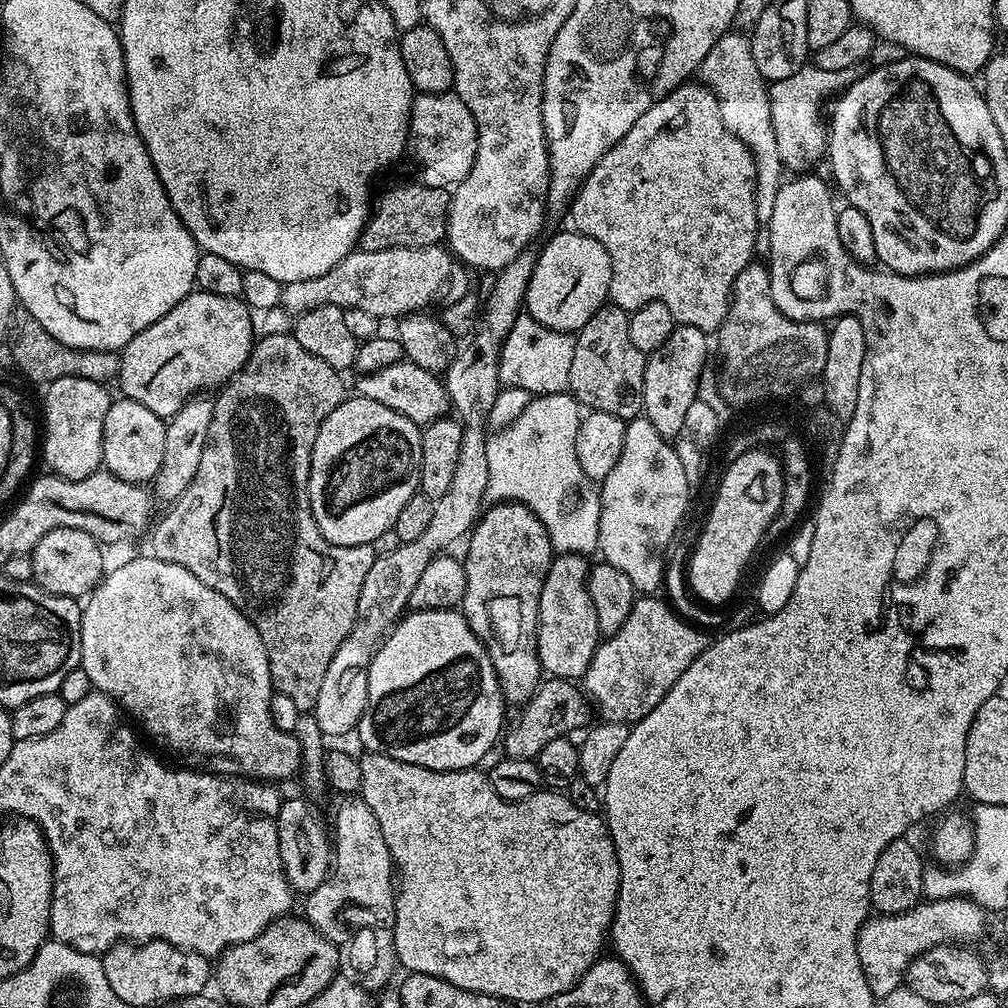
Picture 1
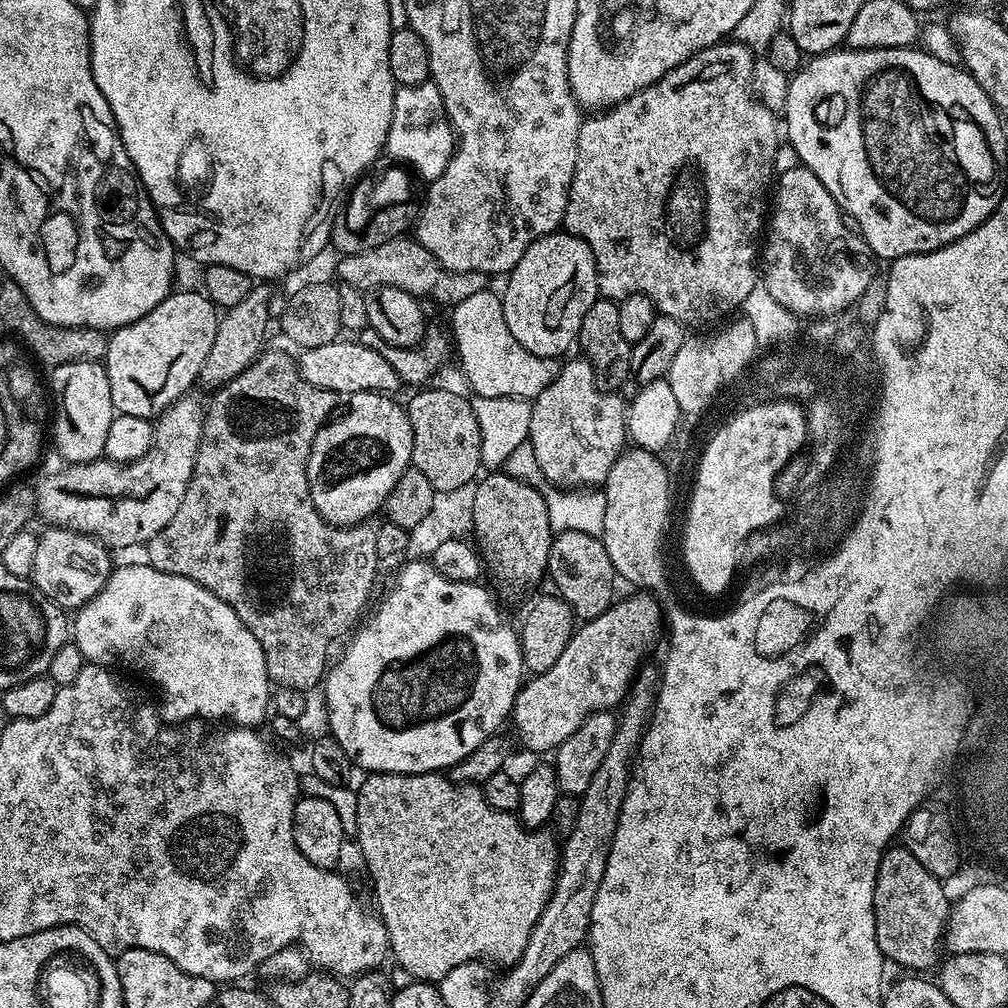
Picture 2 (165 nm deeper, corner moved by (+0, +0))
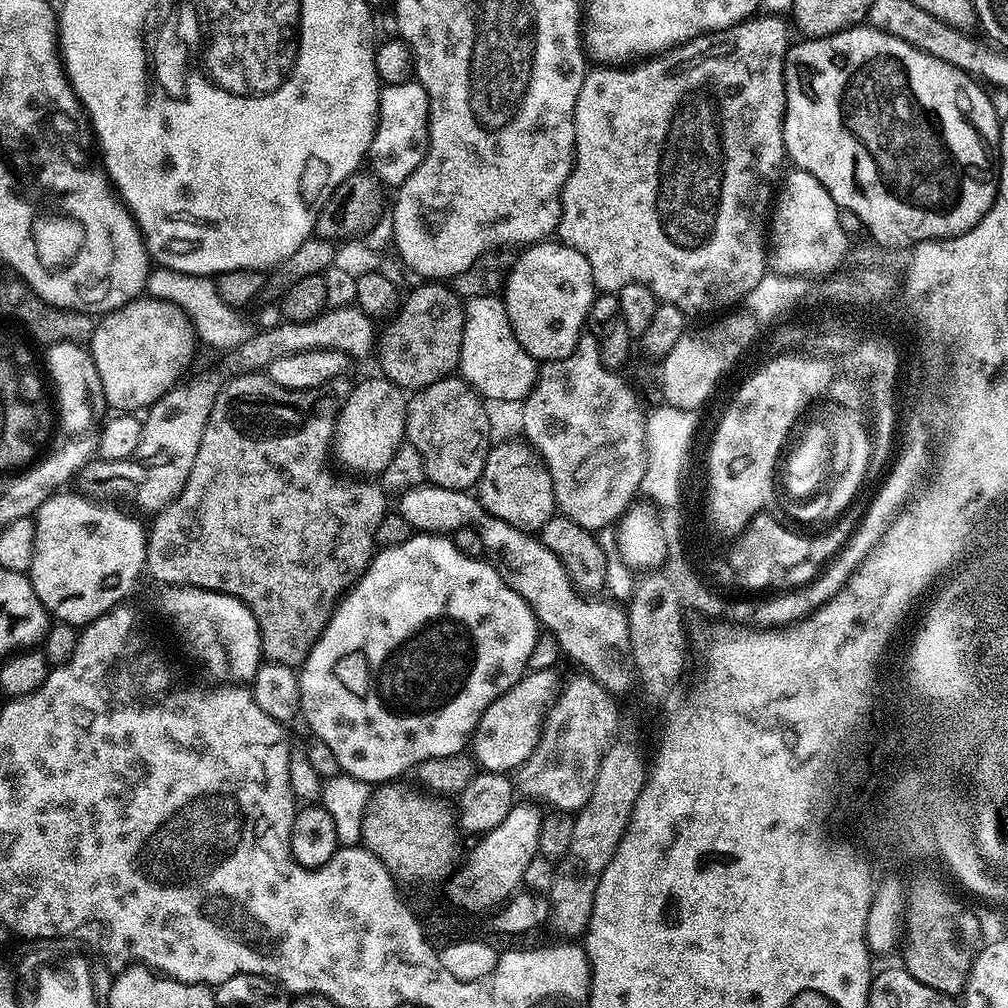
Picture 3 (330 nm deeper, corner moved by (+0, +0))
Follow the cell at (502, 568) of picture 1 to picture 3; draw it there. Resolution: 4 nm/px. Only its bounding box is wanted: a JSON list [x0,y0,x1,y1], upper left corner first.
[478,439,557,534]

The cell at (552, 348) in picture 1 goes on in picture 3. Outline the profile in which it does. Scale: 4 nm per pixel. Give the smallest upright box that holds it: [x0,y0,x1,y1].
[459,295,538,401]

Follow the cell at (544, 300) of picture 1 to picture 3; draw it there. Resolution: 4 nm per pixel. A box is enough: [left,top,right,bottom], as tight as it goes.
[502,242,598,362]

